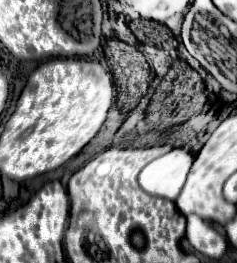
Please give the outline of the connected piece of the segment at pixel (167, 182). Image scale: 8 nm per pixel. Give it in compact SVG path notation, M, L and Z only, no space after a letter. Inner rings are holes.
M174 148L168 154L152 160L148 166L144 166L144 170L138 176L138 182L140 182L142 190L146 190L152 196L176 200L186 182L192 162L194 162L194 158L188 150Z

